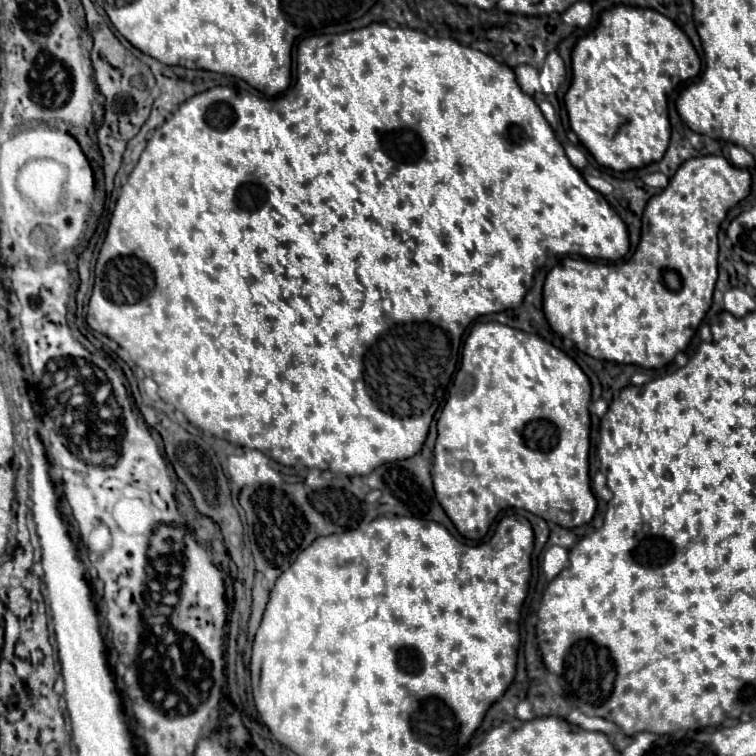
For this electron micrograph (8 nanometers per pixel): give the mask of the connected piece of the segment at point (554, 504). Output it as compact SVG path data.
M486 322L486 324L474 324L472 326L472 330L470 330L470 334L464 342L462 364L460 364L460 370L454 378L450 398L448 398L440 418L438 418L438 440L436 440L436 448L434 448L434 470L432 470L436 500L440 502L440 506L444 508L444 512L448 514L448 518L454 522L456 530L464 538L482 540L488 534L496 516L506 508L528 510L528 512L544 518L546 522L554 522L554 524L564 526L564 528L576 528L576 526L588 524L592 520L592 516L596 512L596 498L590 490L590 476L588 476L588 466L590 466L588 464L588 452L590 452L590 412L588 412L588 404L590 404L590 396L592 396L590 380L582 372L582 368L570 356L566 356L562 350L558 350L550 342L542 340L540 336L528 334L528 332L498 324L498 322Z

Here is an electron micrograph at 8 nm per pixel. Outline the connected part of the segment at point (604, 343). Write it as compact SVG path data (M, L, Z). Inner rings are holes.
M702 156L702 158L686 160L678 168L678 172L670 178L670 184L660 194L650 198L650 202L644 210L644 216L642 216L642 228L644 228L642 240L640 240L638 250L634 252L634 256L630 260L624 260L624 262L592 262L586 258L570 258L568 256L558 266L554 266L550 270L550 274L546 276L546 282L544 282L544 314L546 314L550 328L560 336L570 338L578 346L578 350L582 350L588 356L598 358L598 360L608 360L608 362L618 362L618 364L636 364L636 366L642 366L648 370L650 368L664 368L670 362L674 362L674 356L688 348L688 344L694 338L702 318L706 316L706 312L712 306L712 294L714 294L714 286L718 280L718 228L720 228L722 220L726 218L728 210L738 206L750 194L750 188L752 188L750 172L744 168L732 166L722 156Z

